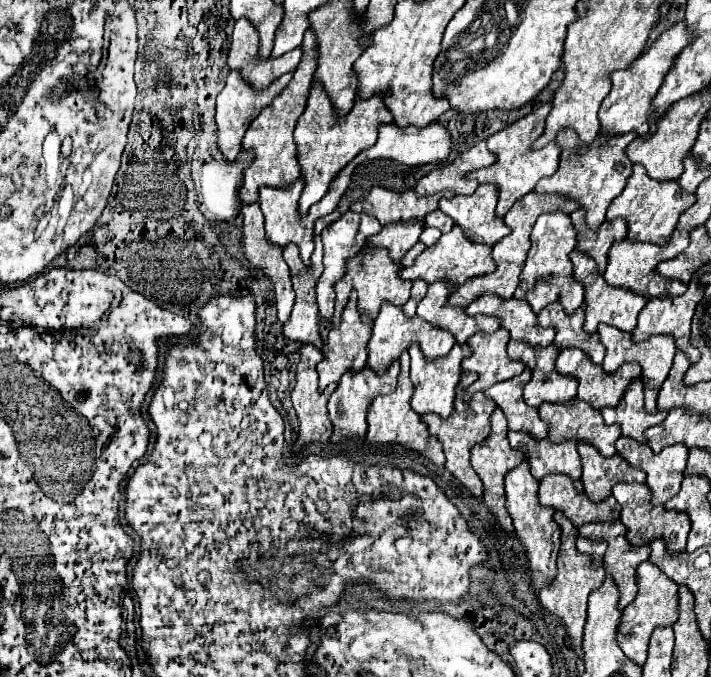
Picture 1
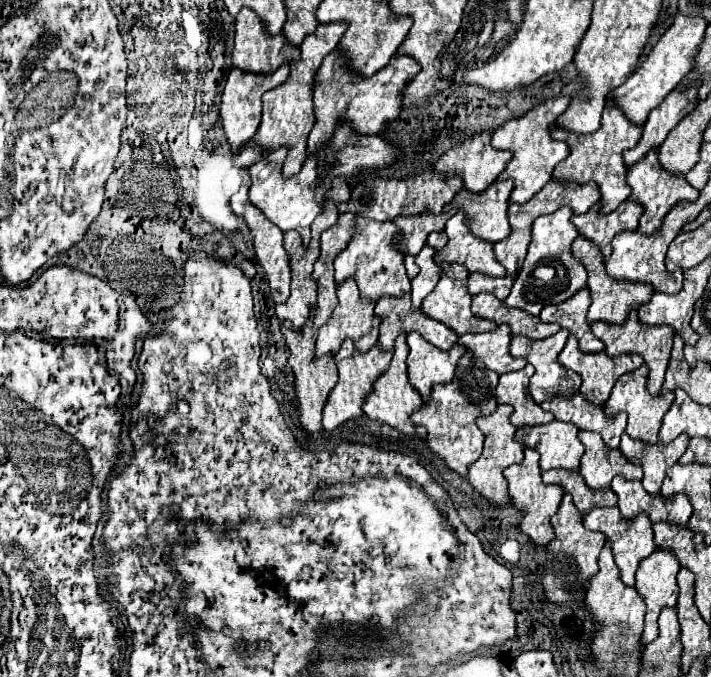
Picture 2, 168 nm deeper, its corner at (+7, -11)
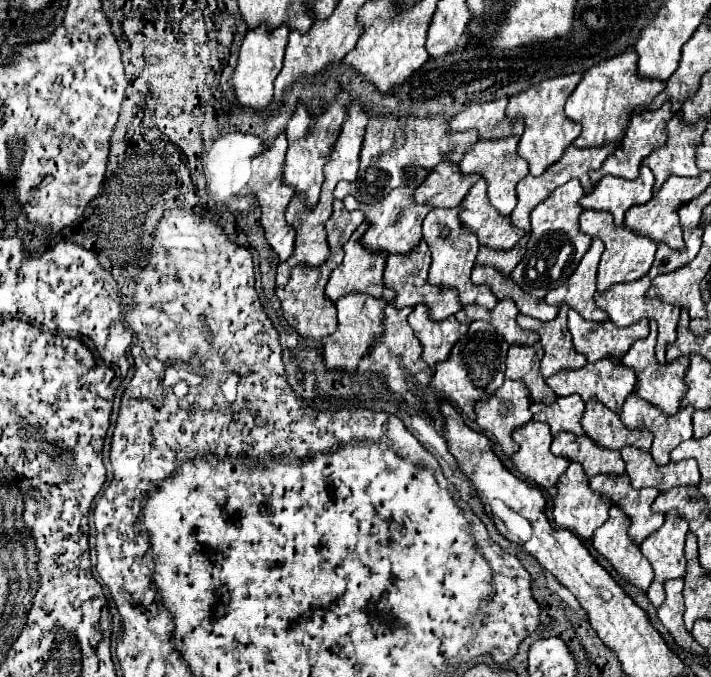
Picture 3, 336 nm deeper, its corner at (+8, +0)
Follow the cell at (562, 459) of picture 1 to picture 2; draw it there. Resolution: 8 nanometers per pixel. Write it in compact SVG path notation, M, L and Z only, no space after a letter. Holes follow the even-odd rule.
M551 421L541 427L527 427L517 431L517 441L525 447L539 451L539 467L547 469L567 469L577 471L583 455L583 443L577 437L577 427L571 423Z

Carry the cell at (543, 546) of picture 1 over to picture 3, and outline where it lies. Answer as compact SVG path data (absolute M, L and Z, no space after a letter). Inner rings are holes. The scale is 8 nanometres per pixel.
M530 420L524 426L514 428L512 438L520 444L520 450L512 456L516 468L546 488L546 492L554 498L556 496L556 480L568 468L570 460L566 456L554 456L550 452L552 434L548 424Z

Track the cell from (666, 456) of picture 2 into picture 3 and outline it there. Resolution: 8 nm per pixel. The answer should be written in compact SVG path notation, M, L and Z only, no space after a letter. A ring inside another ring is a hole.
M632 392L622 406L620 418L628 428L650 428L654 432L654 444L650 448L650 454L660 466L664 466L670 462L672 448L692 438L692 412L694 408L686 406L680 408L674 416L666 416L660 408Z

